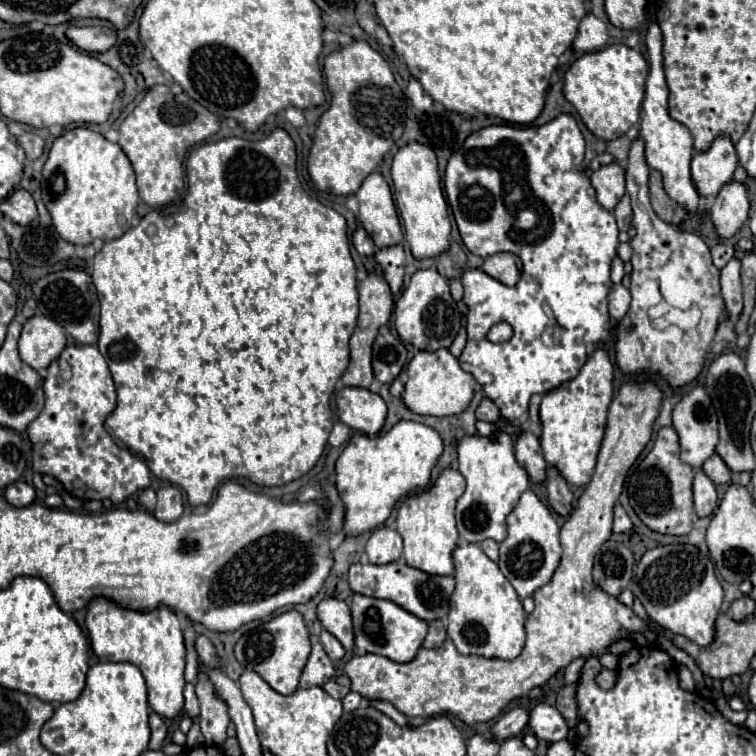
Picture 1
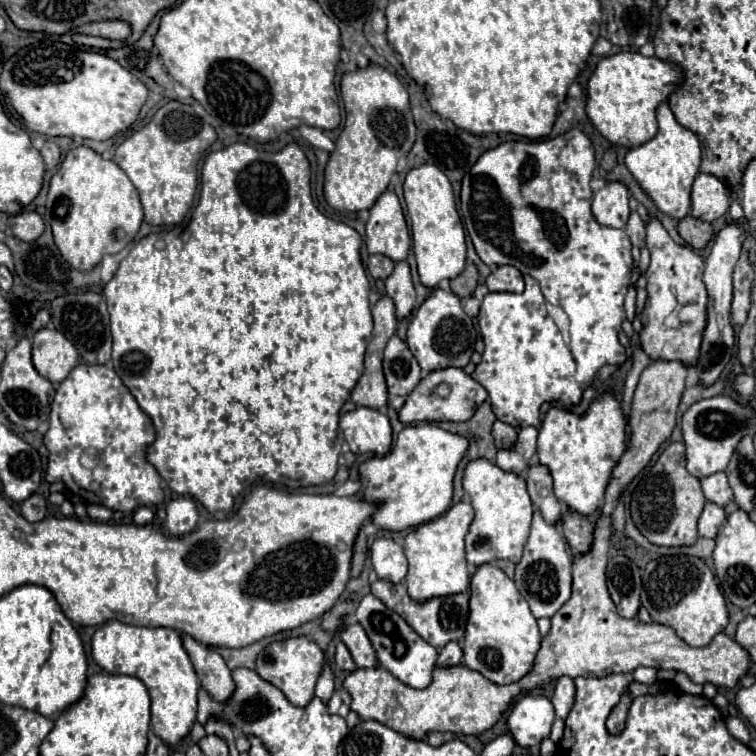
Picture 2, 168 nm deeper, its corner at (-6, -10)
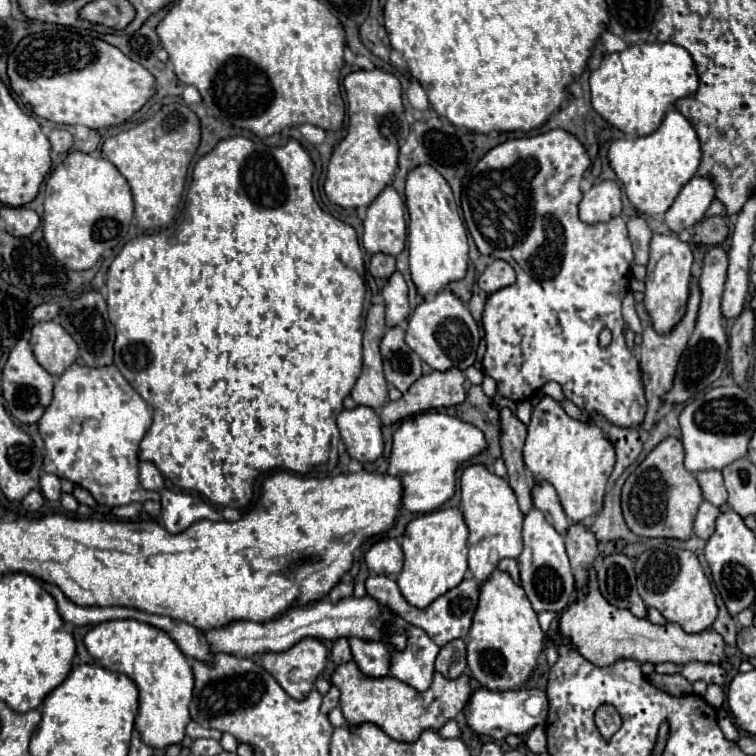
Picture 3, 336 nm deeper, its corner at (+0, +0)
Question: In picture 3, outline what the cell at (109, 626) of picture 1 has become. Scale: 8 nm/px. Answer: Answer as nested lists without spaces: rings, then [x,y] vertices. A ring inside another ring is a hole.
[[[110,620],[94,626],[84,644],[94,660],[98,660],[110,672],[126,674],[138,688],[138,716],[134,728],[140,732],[142,742],[150,748],[166,748],[180,744],[190,722],[190,700],[194,688],[192,668],[176,642],[164,632],[138,620]]]

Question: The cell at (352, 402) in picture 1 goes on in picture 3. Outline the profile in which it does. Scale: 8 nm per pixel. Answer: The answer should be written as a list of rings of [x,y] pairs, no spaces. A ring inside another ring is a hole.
[[[358,406],[354,410],[342,410],[338,428],[346,450],[354,460],[366,464],[382,456],[382,422],[372,408]]]

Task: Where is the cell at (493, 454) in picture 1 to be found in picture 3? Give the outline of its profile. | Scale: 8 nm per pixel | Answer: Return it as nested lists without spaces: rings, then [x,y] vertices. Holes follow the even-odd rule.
[[[468,466],[460,478],[462,514],[468,526],[468,568],[478,582],[486,582],[502,558],[518,558],[522,552],[522,512],[516,494],[504,478],[488,472],[486,466]]]

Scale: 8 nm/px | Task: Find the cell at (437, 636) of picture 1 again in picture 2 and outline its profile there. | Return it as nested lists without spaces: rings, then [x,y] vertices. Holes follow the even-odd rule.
[[[448,642],[446,646],[440,648],[438,652],[438,666],[456,666],[462,662],[462,648],[458,642]]]

